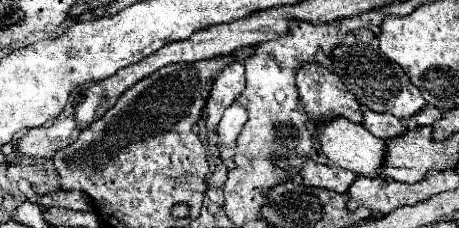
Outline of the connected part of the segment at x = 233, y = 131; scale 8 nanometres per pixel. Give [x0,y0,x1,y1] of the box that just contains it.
[217,102,249,148]

